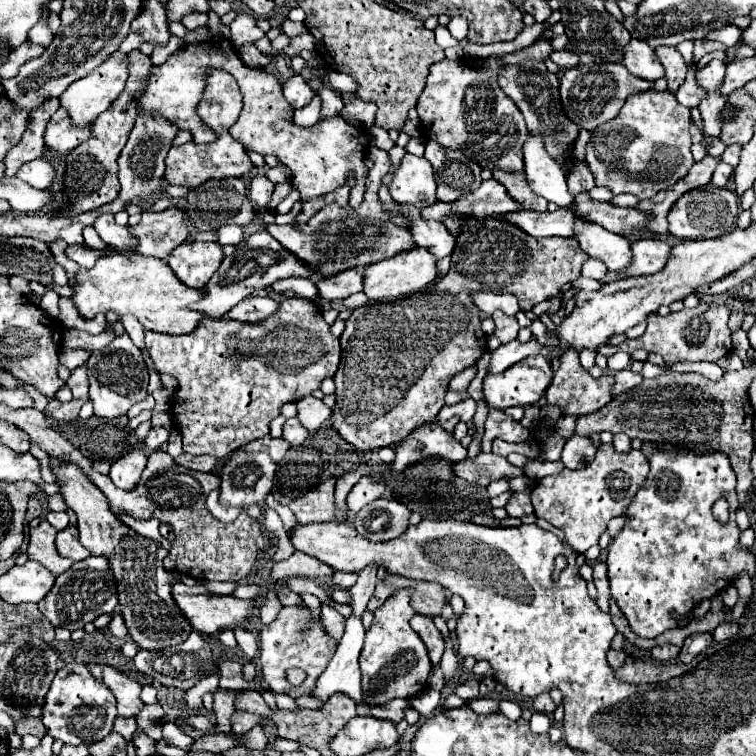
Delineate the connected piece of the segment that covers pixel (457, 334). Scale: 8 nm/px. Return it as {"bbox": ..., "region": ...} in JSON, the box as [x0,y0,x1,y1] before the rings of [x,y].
{"bbox":[332,219,588,451],"region":[[[484,219],[466,227],[452,251],[452,267],[438,283],[424,293],[414,293],[390,303],[364,305],[352,311],[340,337],[342,361],[334,375],[336,405],[332,409],[332,427],[358,451],[390,447],[402,441],[416,425],[432,421],[438,415],[446,405],[444,395],[450,379],[474,365],[486,353],[488,337],[480,329],[480,309],[472,303],[470,291],[488,289],[494,293],[512,293],[518,297],[520,307],[530,311],[540,301],[556,297],[564,283],[578,279],[580,267],[586,259],[588,255],[582,253],[574,237],[534,239],[516,227],[506,225],[506,221],[496,219]]]}

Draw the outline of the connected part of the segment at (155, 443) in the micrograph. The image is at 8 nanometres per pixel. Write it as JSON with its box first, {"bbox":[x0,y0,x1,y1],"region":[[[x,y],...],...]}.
{"bbox":[144,427,168,449],"region":[[[152,427],[150,433],[148,433],[148,437],[144,439],[144,443],[146,443],[148,449],[158,449],[164,441],[168,441],[168,431],[164,427]]]}

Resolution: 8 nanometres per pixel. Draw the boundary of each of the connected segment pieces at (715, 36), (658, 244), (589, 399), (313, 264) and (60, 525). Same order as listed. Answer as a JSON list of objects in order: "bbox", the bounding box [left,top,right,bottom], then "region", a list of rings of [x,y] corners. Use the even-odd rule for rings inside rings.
[{"bbox":[704,25,740,47],"region":[[[724,25],[724,27],[720,27],[720,29],[710,31],[704,39],[720,41],[720,43],[724,43],[726,47],[734,47],[734,45],[740,41],[740,31],[738,31],[734,25]]]},{"bbox":[600,239,670,283],"region":[[[644,239],[644,241],[634,241],[630,245],[632,249],[632,263],[626,273],[606,273],[600,283],[610,283],[610,281],[620,281],[626,277],[638,277],[638,275],[652,275],[660,271],[668,257],[670,257],[670,245],[660,241],[660,239]]]},{"bbox":[544,353,614,417],"region":[[[564,353],[562,359],[560,359],[560,365],[556,369],[554,381],[546,389],[544,397],[546,397],[546,403],[558,405],[564,413],[572,413],[572,415],[580,417],[580,415],[588,415],[592,411],[598,411],[606,403],[610,403],[612,401],[612,385],[614,385],[614,377],[612,375],[602,375],[602,377],[594,379],[578,363],[578,353]]]},{"bbox":[266,147,418,277],"region":[[[378,147],[368,149],[368,157],[374,161],[374,165],[366,173],[366,191],[364,201],[358,209],[352,207],[338,207],[338,205],[324,205],[312,219],[308,219],[302,225],[266,225],[266,231],[280,241],[284,249],[294,253],[300,261],[306,261],[310,269],[318,277],[332,277],[346,269],[358,269],[366,267],[384,259],[390,259],[398,253],[406,253],[410,249],[416,249],[418,245],[410,237],[410,231],[394,225],[390,217],[386,217],[386,211],[382,209],[382,203],[376,195],[376,189],[382,185],[382,177],[392,169],[390,157],[386,151]]]},{"bbox":[46,511,68,531],"region":[[[48,511],[48,513],[46,513],[46,521],[48,521],[52,527],[56,527],[58,531],[62,531],[62,529],[68,527],[68,515],[66,515],[64,511],[62,511],[62,513]]]}]

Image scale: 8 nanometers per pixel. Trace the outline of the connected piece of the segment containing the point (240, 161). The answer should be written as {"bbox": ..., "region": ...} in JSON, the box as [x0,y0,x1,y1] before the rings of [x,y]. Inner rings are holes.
{"bbox":[164,133,252,189],"region":[[[228,133],[220,135],[210,145],[198,145],[198,143],[184,143],[178,147],[172,147],[166,157],[166,173],[164,179],[168,185],[182,185],[186,189],[194,189],[202,185],[208,179],[226,179],[226,177],[244,177],[252,169],[252,161],[248,159],[248,153],[238,141],[230,139]]]}

